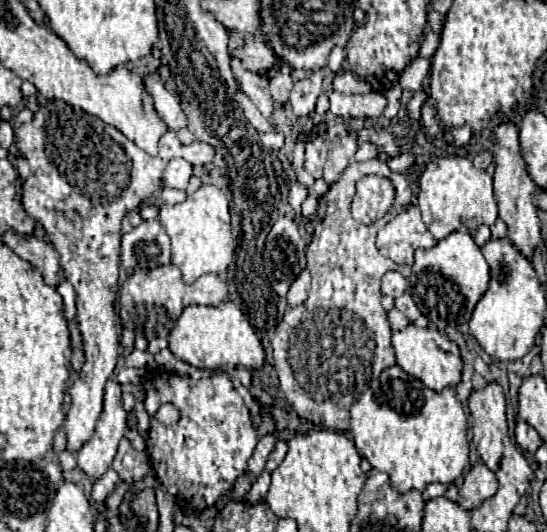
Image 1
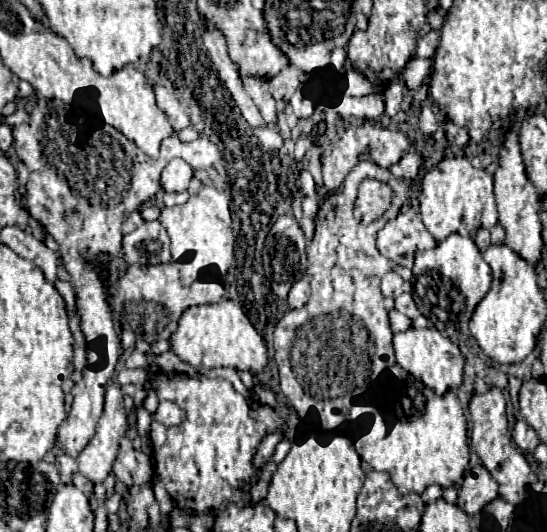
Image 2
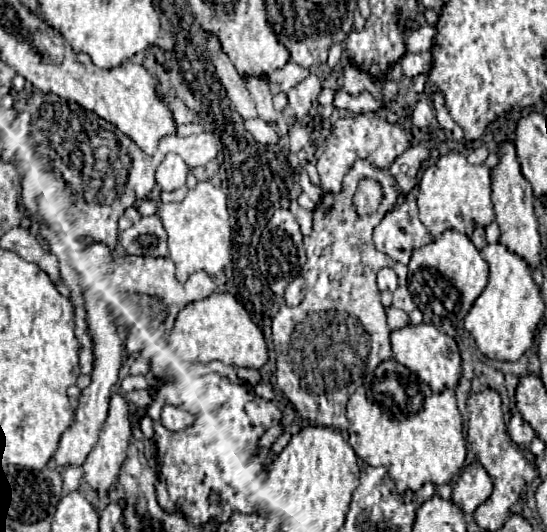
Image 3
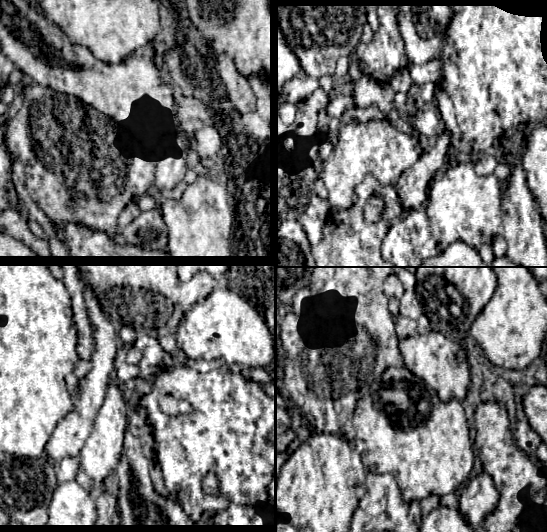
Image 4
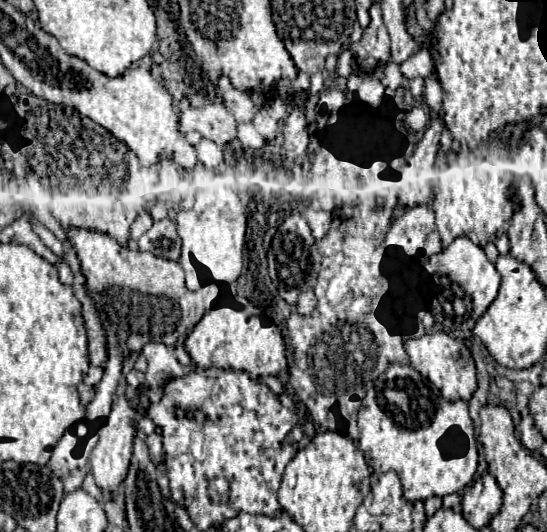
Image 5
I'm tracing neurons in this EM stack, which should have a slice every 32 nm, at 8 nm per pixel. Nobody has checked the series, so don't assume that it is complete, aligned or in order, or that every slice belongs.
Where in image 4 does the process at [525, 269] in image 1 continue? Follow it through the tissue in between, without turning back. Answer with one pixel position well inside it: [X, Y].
[511, 330]

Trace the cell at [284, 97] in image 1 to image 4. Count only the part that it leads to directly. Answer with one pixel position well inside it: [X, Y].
[297, 90]

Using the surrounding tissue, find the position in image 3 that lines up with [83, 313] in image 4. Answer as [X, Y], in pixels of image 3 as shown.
[87, 326]

